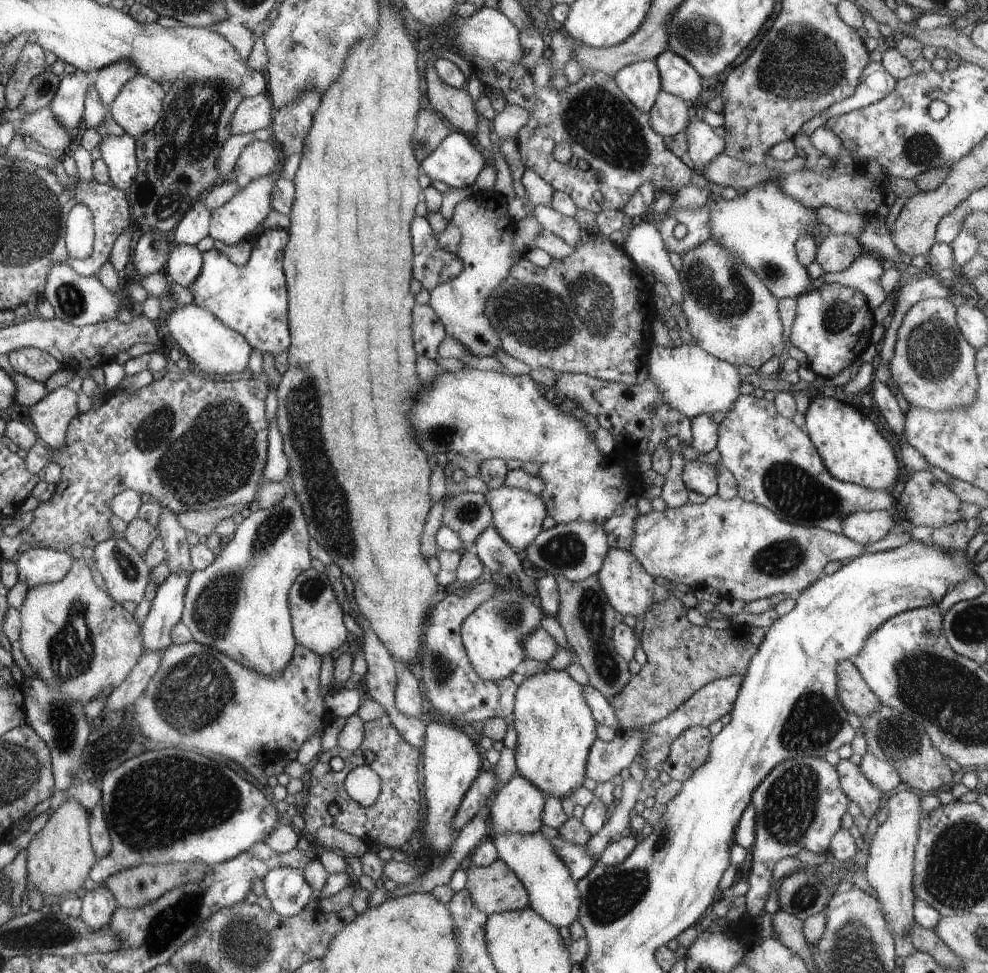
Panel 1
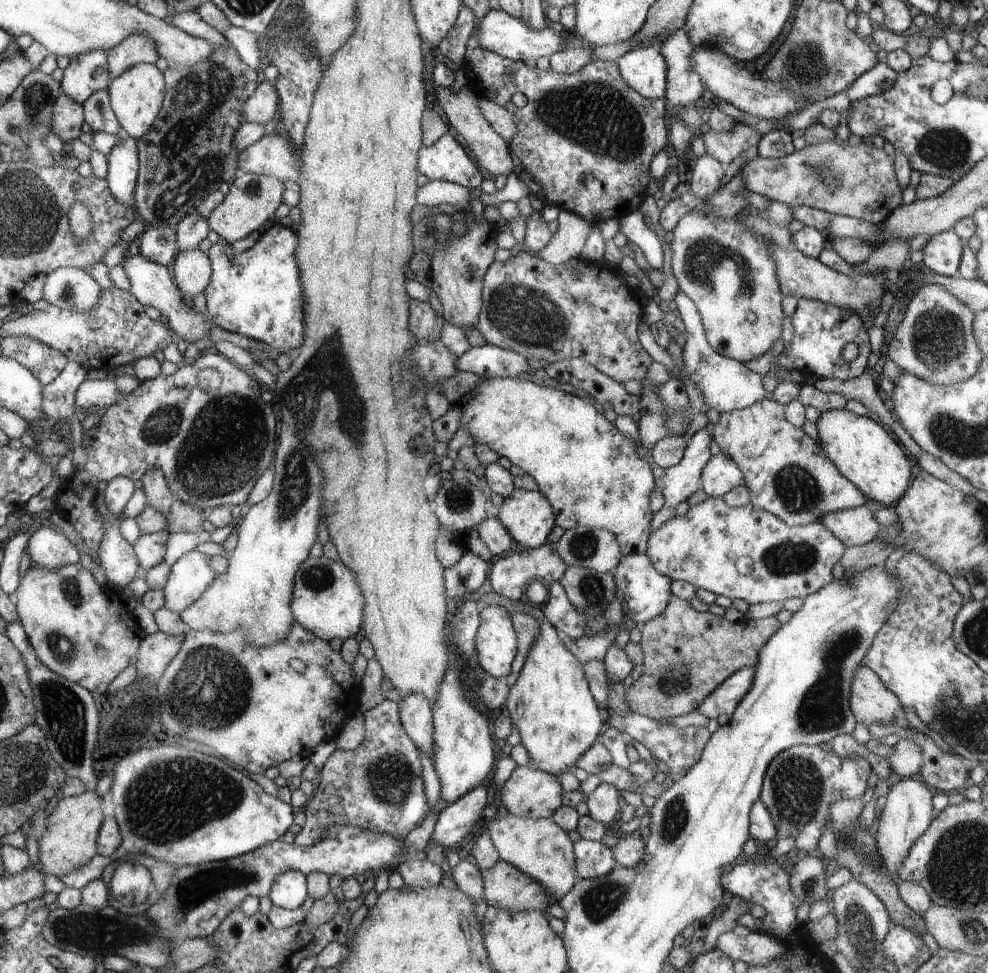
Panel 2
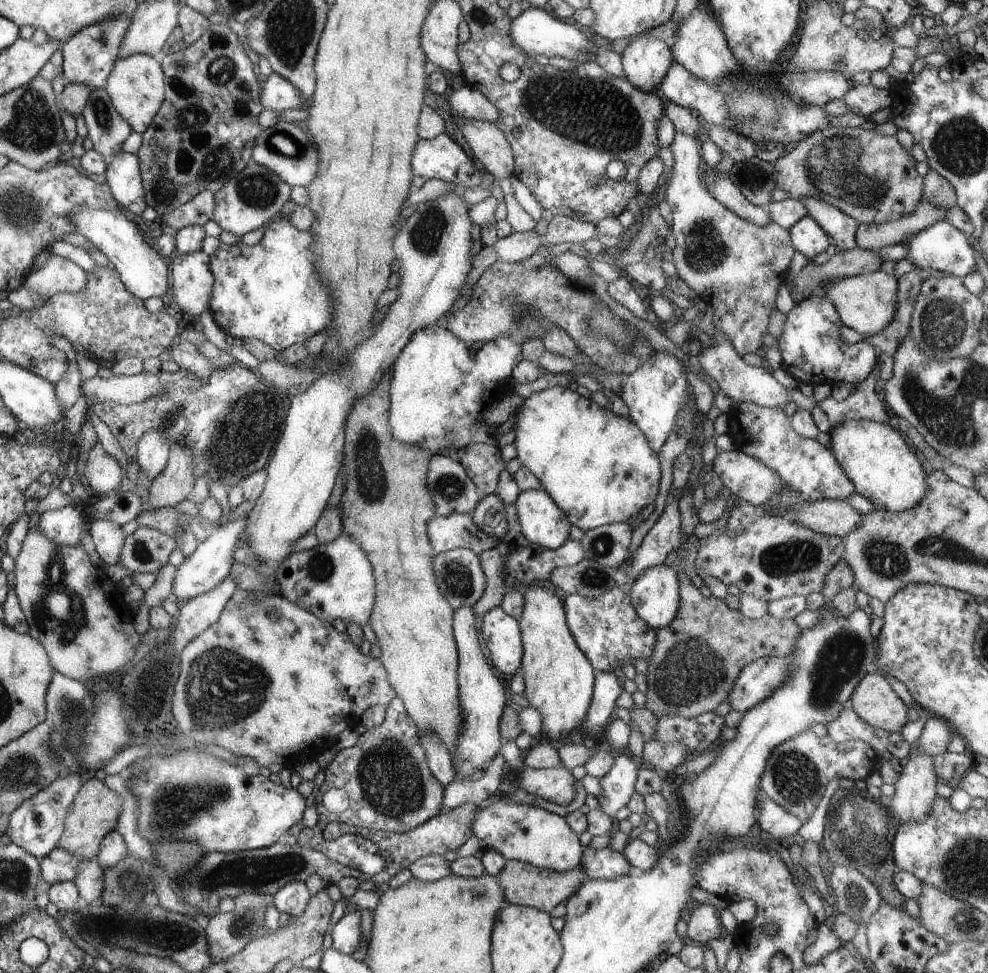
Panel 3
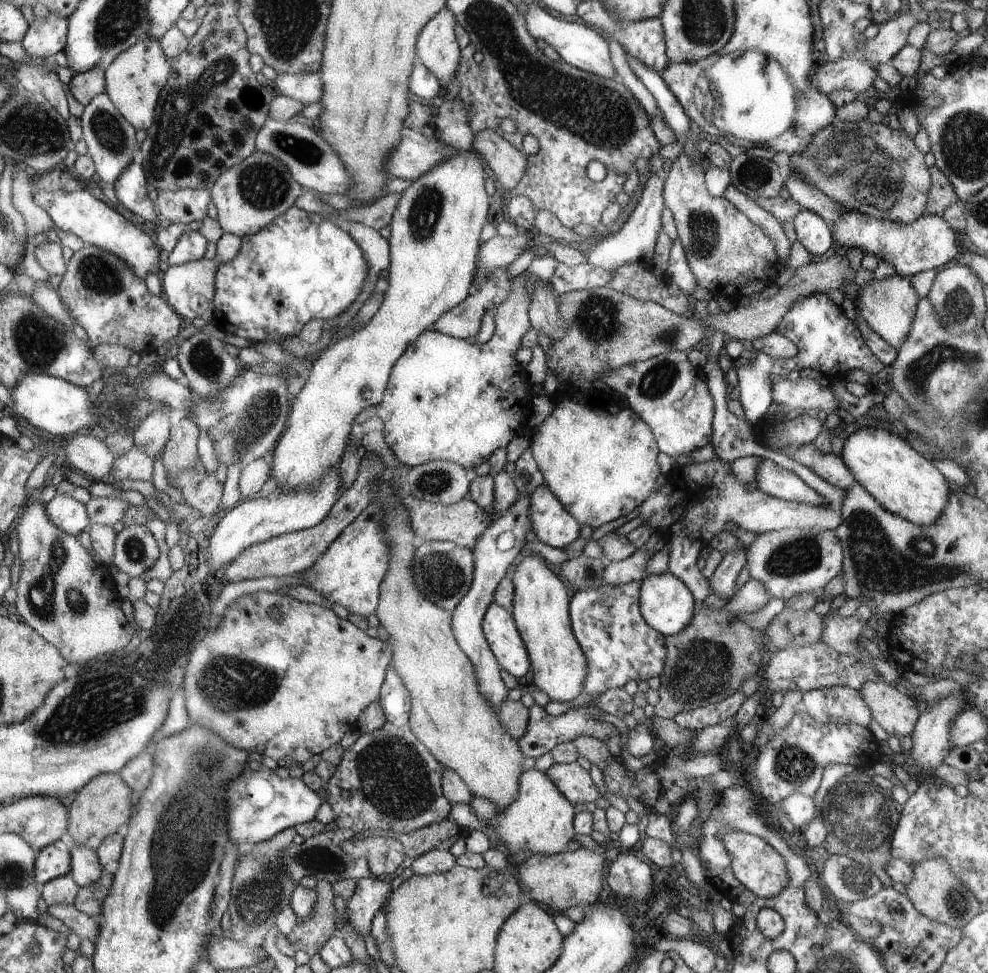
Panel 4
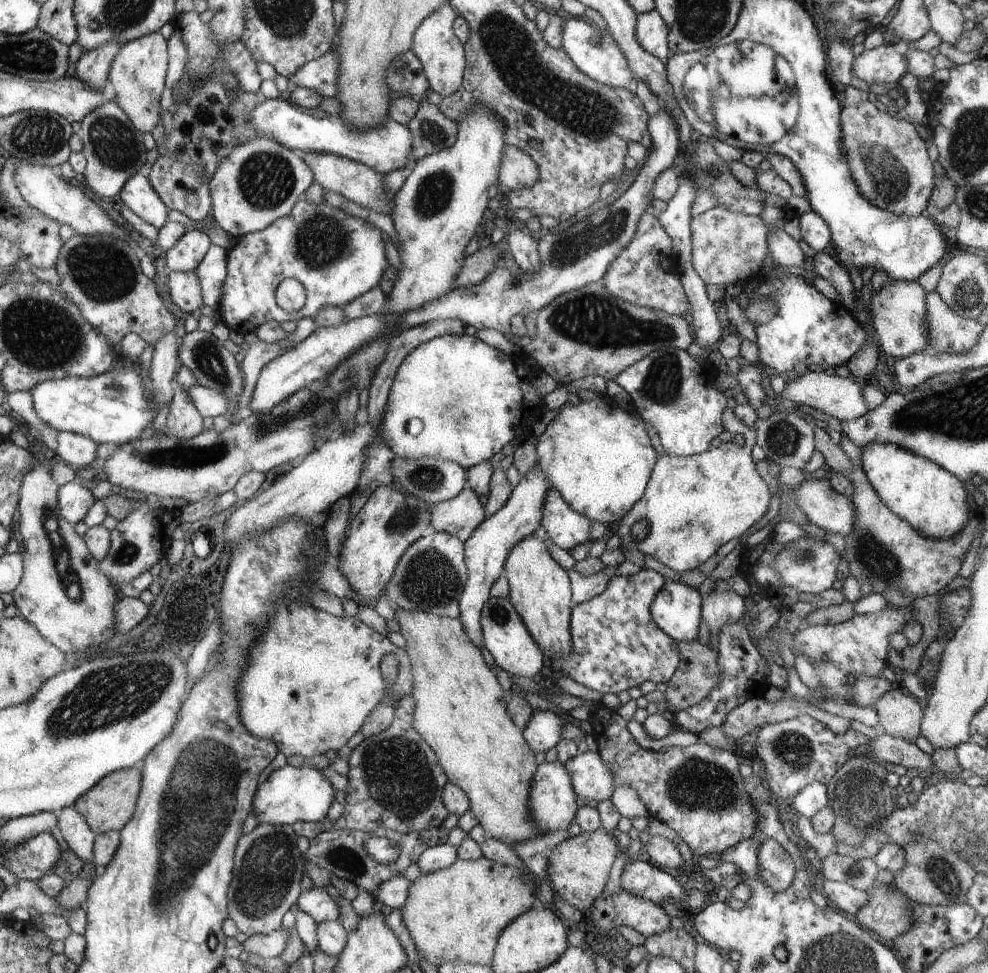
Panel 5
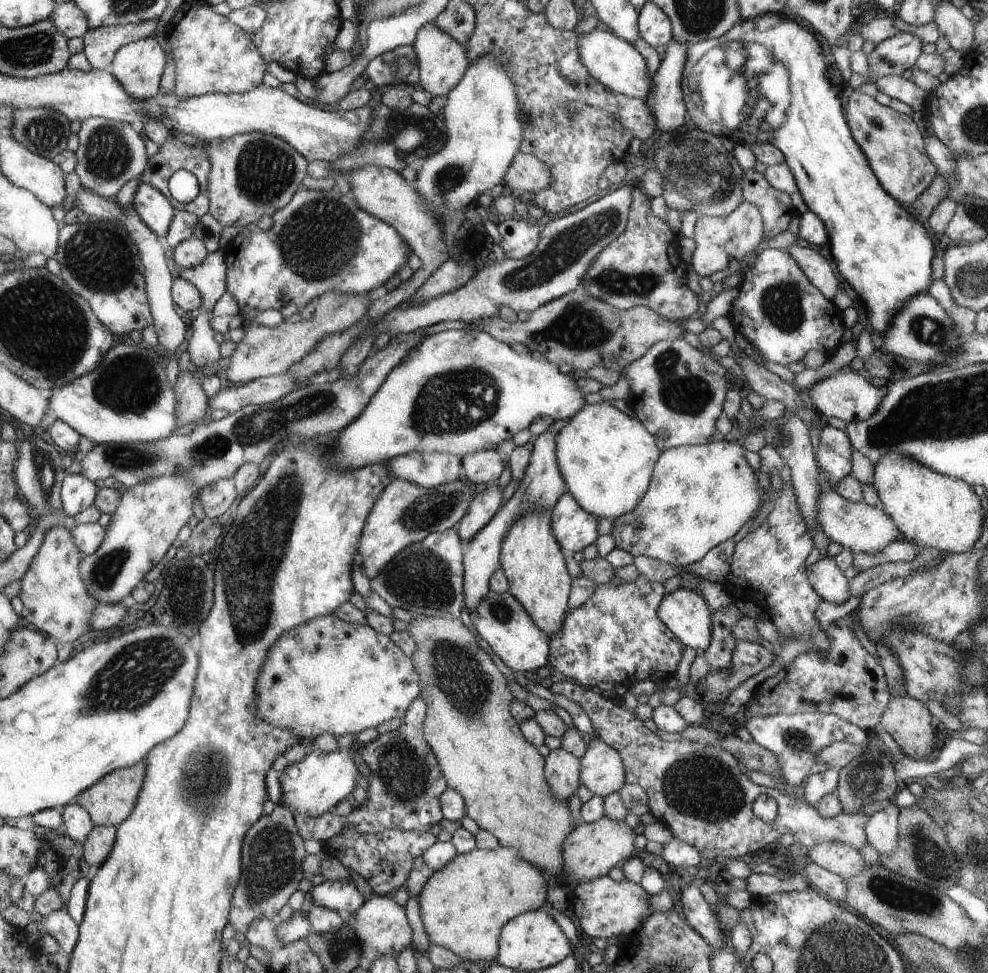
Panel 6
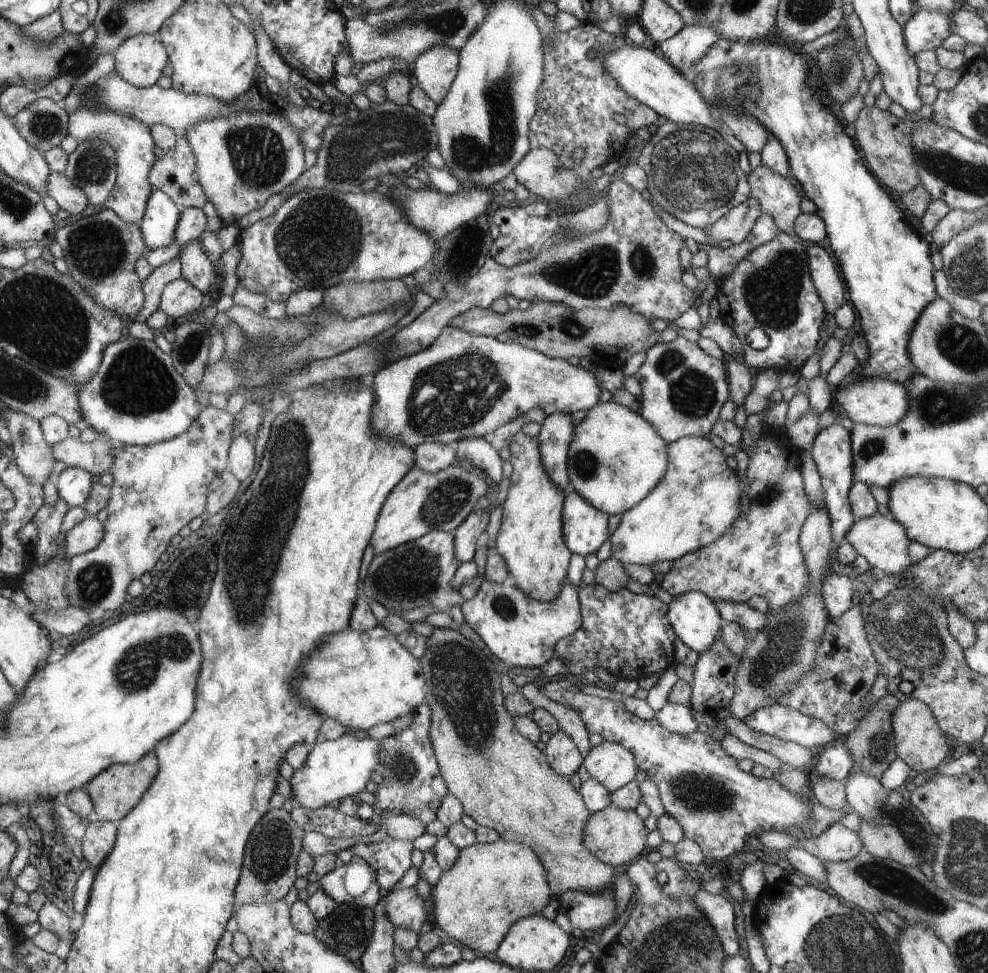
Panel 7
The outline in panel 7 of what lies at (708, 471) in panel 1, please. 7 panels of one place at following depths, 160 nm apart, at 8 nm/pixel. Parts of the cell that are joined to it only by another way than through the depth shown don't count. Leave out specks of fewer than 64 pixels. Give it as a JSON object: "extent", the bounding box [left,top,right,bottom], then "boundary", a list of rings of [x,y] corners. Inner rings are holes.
{"extent":[847,513,912,575],"boundary":[[[874,513],[866,518],[856,519],[849,528],[847,542],[850,543],[858,555],[864,556],[871,567],[884,575],[897,575],[912,564],[907,553],[908,538],[902,525],[899,525],[890,514]]]}

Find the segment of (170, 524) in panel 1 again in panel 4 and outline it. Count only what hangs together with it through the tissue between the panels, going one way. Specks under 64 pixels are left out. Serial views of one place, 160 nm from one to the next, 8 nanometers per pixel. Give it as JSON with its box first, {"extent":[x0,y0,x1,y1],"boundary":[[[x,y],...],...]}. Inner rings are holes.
{"extent":[134,401,174,458],"boundary":[[[156,401],[157,409],[153,410],[134,432],[134,443],[142,448],[150,458],[160,458],[164,453],[164,446],[170,437],[170,414],[174,411],[170,404]]]}

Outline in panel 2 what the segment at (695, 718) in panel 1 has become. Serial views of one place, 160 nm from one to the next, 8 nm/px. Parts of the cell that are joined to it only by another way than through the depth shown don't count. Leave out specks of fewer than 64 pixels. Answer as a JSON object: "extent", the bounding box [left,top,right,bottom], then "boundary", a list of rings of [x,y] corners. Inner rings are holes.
{"extent":[699,667,755,719],"boundary":[[[745,667],[732,674],[711,692],[711,696],[701,702],[699,710],[702,716],[709,719],[718,719],[720,715],[732,716],[742,698],[748,694],[754,682],[755,667]]]}

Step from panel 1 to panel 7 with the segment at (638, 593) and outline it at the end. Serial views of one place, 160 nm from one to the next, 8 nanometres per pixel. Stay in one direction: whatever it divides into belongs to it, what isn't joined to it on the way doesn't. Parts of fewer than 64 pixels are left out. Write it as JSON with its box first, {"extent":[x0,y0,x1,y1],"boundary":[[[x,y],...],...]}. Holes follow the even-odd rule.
{"extent":[667,592,724,654],"boundary":[[[702,592],[679,594],[667,605],[670,626],[690,650],[700,654],[720,636],[724,622],[715,602]]]}

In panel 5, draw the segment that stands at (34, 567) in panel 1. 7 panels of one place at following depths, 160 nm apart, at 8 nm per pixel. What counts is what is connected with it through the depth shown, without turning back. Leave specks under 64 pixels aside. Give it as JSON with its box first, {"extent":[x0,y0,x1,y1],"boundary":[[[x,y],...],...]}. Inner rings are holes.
{"extent":[58,480,94,526],"boundary":[[[79,480],[64,484],[58,490],[58,506],[62,508],[62,516],[73,526],[82,521],[94,505],[92,492]]]}

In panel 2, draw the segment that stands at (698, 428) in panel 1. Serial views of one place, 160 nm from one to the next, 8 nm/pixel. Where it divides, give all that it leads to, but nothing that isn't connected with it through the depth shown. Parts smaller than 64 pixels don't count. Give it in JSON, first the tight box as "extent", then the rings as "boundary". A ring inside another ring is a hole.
{"extent":[638,428,713,530],"boundary":[[[702,428],[698,430],[691,439],[689,439],[689,444],[685,449],[682,461],[674,467],[671,468],[660,468],[651,459],[651,452],[646,452],[646,448],[642,448],[642,445],[638,445],[638,454],[648,460],[652,464],[652,472],[654,472],[654,478],[656,478],[656,486],[661,489],[666,503],[664,507],[654,512],[651,520],[651,528],[653,530],[658,530],[662,524],[666,524],[668,520],[676,518],[675,508],[682,502],[686,501],[694,492],[698,492],[701,489],[701,475],[704,468],[708,465],[708,462],[713,458],[710,453],[710,442],[713,438],[708,433],[707,428]]]}

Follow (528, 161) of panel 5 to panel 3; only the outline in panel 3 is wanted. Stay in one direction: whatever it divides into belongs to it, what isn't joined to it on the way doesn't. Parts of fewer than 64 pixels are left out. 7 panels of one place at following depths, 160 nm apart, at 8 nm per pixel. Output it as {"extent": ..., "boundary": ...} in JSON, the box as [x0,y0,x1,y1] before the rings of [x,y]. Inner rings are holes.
{"extent":[458,120,516,179],"boundary":[[[462,120],[458,125],[474,158],[494,179],[511,179],[516,174],[516,156],[498,125],[482,120]]]}

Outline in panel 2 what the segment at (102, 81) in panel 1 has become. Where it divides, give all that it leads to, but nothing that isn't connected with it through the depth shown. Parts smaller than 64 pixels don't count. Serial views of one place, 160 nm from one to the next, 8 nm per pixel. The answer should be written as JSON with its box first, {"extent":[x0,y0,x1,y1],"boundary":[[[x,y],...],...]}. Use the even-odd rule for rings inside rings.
{"extent":[108,32,159,81],"boundary":[[[134,32],[128,38],[124,38],[118,46],[108,51],[108,68],[111,81],[118,78],[124,70],[130,66],[144,62],[156,65],[159,59],[157,43],[148,36]]]}

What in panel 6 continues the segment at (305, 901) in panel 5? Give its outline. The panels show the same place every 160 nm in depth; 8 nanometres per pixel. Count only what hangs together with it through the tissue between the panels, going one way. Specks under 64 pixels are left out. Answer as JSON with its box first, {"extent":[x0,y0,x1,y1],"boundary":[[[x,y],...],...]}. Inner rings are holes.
{"extent":[309,880,366,917],"boundary":[[[352,880],[325,881],[313,886],[309,892],[314,905],[336,911],[344,917],[353,915],[366,900]]]}

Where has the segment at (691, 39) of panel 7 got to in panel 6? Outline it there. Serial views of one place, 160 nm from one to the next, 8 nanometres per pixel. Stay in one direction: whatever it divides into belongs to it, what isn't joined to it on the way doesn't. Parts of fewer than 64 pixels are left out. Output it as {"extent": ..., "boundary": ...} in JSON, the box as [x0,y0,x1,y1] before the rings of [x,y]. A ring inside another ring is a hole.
{"extent":[645,41,690,133],"boundary":[[[670,41],[666,48],[661,51],[661,63],[656,73],[651,76],[651,93],[645,102],[650,109],[655,128],[660,132],[672,133],[678,130],[684,123],[689,122],[687,110],[683,101],[684,95],[682,90],[682,69],[686,62],[687,48],[690,45],[679,45]]]}

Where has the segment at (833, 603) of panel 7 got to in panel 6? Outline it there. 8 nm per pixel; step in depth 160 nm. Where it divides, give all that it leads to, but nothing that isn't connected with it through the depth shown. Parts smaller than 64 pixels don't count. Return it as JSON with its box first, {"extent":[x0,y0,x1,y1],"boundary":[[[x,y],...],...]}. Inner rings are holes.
{"extent":[806,555,851,604],"boundary":[[[825,555],[824,558],[810,565],[806,572],[812,588],[823,600],[840,604],[851,596],[849,580],[846,579],[843,570],[838,568],[833,557]]]}

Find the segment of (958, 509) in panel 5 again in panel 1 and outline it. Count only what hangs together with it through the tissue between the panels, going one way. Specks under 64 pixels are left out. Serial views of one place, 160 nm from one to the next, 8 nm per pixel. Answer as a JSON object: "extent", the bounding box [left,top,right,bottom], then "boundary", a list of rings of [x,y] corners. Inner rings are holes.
{"extent":[805,393,900,492],"boundary":[[[817,393],[805,414],[806,434],[830,472],[837,480],[854,485],[892,492],[900,477],[900,466],[890,443],[853,401],[838,401]]]}

